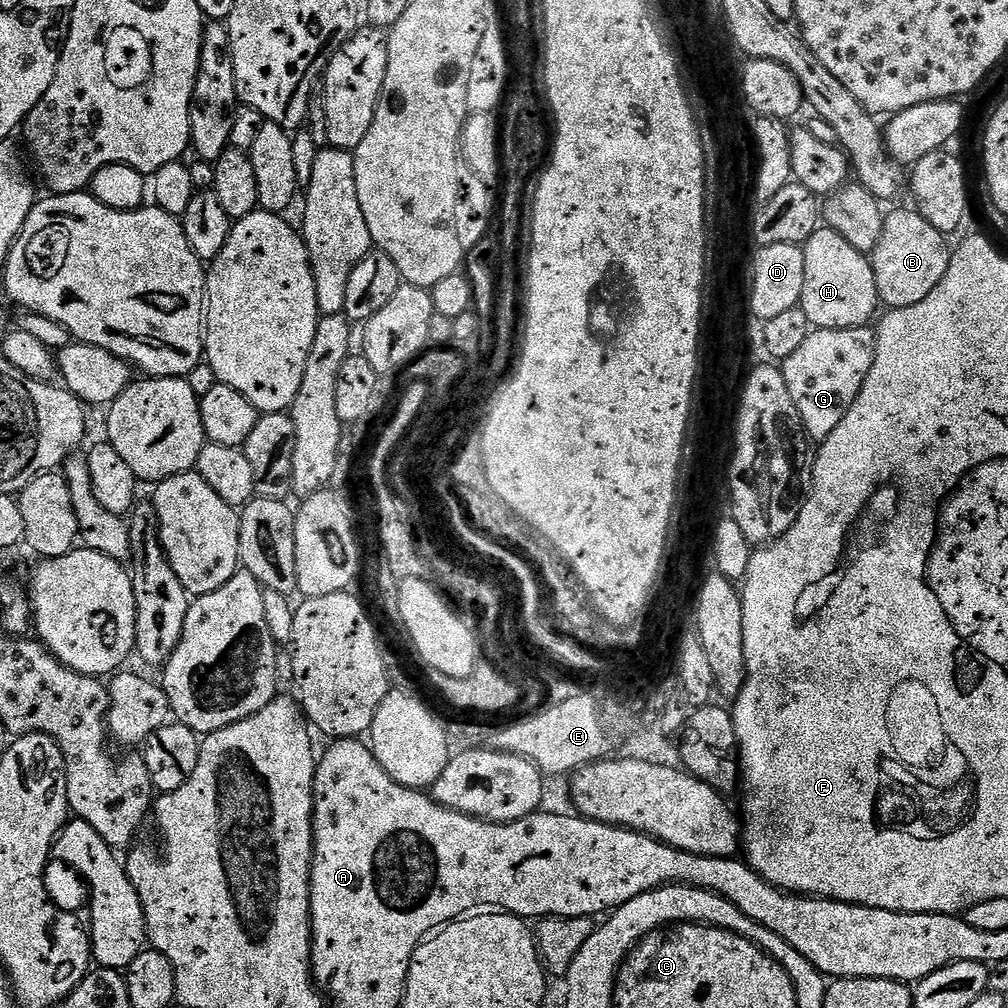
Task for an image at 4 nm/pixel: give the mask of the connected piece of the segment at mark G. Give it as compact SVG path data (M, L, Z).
M871 327L818 328L809 331L806 342L782 361L786 390L798 406L803 431L815 442L822 442L846 418L858 398L876 353L876 334Z

